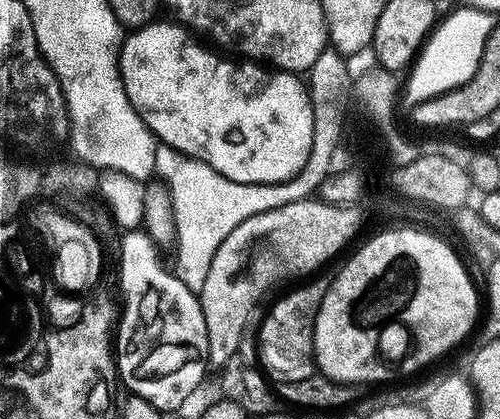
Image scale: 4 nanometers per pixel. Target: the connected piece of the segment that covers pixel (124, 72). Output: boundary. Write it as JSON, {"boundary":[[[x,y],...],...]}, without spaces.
{"boundary":[[[169,21],[147,22],[145,26],[127,33],[118,53],[124,92],[128,92],[132,108],[136,108],[159,143],[190,158],[207,162],[216,168],[216,172],[240,184],[283,182],[300,173],[314,143],[310,91],[303,79],[301,82],[298,79],[301,77],[294,72],[271,72],[265,65],[250,60],[243,61],[243,66],[234,62],[218,62],[212,51],[194,42],[186,42],[187,27],[177,21]]]}

